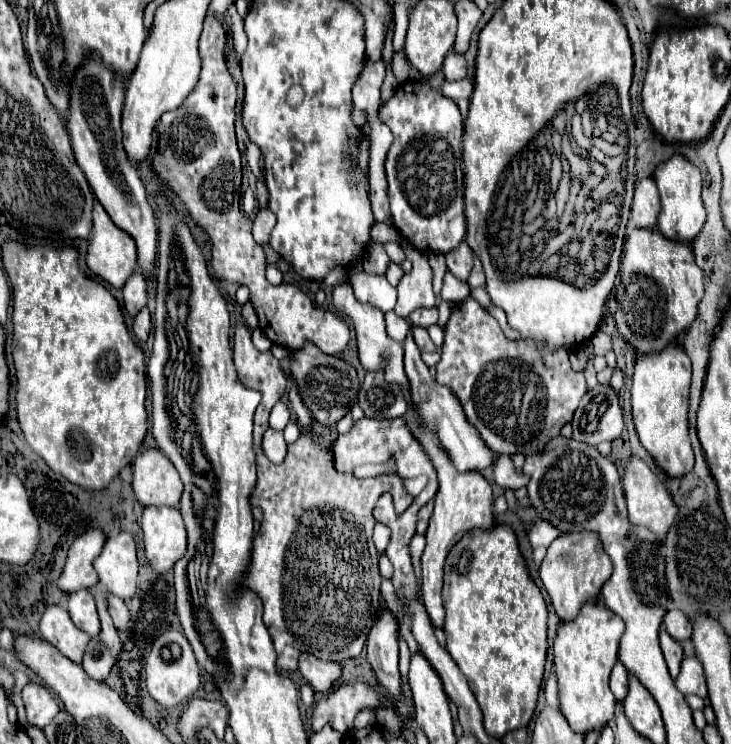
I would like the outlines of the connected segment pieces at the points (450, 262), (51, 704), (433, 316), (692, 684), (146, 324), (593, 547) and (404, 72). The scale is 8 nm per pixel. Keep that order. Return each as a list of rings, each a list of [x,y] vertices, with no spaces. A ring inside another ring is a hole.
[[[462,241],[454,251],[450,251],[450,255],[446,255],[446,267],[456,279],[468,281],[468,275],[472,269],[472,259],[474,259],[474,255],[472,255],[468,243]]]
[[[28,683],[22,689],[22,701],[26,707],[26,723],[34,727],[44,727],[60,711],[56,699],[44,685]]]
[[[430,307],[430,309],[422,309],[422,311],[412,311],[410,315],[410,323],[412,325],[420,325],[420,327],[430,327],[438,321],[438,307]]]
[[[686,657],[682,661],[682,669],[680,675],[676,679],[676,687],[678,691],[682,691],[684,695],[698,695],[702,699],[708,697],[708,687],[706,687],[706,677],[704,677],[704,667],[700,663],[700,659],[696,657]]]
[[[142,307],[142,311],[138,311],[138,315],[134,317],[132,329],[140,341],[146,341],[150,337],[150,311],[148,311],[148,307]]]
[[[576,531],[576,533],[562,533],[556,537],[542,561],[540,579],[550,595],[552,607],[562,621],[570,621],[578,615],[580,607],[588,601],[594,601],[600,595],[602,585],[612,575],[612,561],[602,549],[602,541],[598,533],[590,531]]]
[[[396,53],[396,55],[394,55],[392,67],[394,67],[394,75],[396,75],[396,79],[398,79],[400,83],[406,81],[406,79],[410,77],[410,75],[408,75],[408,71],[410,71],[410,63],[406,61],[404,53]]]

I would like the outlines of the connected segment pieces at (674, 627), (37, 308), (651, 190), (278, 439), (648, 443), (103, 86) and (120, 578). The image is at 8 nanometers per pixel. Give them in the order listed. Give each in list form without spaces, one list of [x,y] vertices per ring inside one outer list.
[[[670,609],[666,613],[664,627],[676,641],[684,641],[684,639],[692,637],[692,621],[678,609]]]
[[[6,241],[2,247],[2,263],[6,269],[6,275],[12,283],[12,325],[14,325],[14,367],[16,367],[16,379],[18,379],[18,393],[16,393],[16,411],[20,429],[28,441],[28,445],[46,461],[46,465],[54,471],[66,477],[70,483],[86,487],[90,491],[100,491],[108,487],[108,483],[126,467],[132,465],[144,437],[148,431],[148,413],[146,413],[146,363],[144,363],[144,351],[136,345],[136,341],[130,337],[122,309],[114,295],[102,287],[100,283],[92,283],[80,267],[78,267],[78,253],[74,249],[63,247],[24,247],[16,241]]]
[[[652,177],[638,181],[634,203],[632,203],[632,223],[636,227],[654,229],[660,211],[660,195]]]
[[[268,427],[268,431],[264,433],[264,453],[272,463],[282,463],[284,455],[286,455],[286,441],[282,431],[276,431],[272,427]]]
[[[672,343],[666,351],[636,359],[632,377],[632,415],[644,449],[670,477],[684,477],[694,467],[694,453],[688,439],[688,391],[692,367],[682,347]]]
[[[84,63],[84,67],[78,69],[72,83],[70,117],[66,127],[70,131],[76,163],[84,171],[96,199],[102,203],[114,225],[124,233],[130,233],[130,237],[134,237],[138,249],[136,269],[148,281],[154,279],[158,227],[156,227],[154,211],[146,197],[146,189],[140,181],[140,175],[136,167],[128,161],[122,147],[120,119],[122,119],[124,95],[126,95],[126,83],[120,83],[120,79],[116,79],[112,71],[108,71],[100,63]]]
[[[126,531],[110,535],[102,553],[94,559],[100,585],[120,599],[130,599],[136,593],[138,557],[134,537]]]

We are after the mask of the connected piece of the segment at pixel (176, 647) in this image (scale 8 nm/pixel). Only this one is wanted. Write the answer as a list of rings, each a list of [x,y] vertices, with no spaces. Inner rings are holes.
[[[170,629],[154,641],[152,651],[146,659],[146,687],[150,697],[166,709],[188,701],[192,693],[200,687],[200,669],[196,665],[196,657],[188,639],[180,631]]]

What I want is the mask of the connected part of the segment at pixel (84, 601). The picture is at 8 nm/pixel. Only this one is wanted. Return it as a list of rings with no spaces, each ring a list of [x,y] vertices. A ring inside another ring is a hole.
[[[88,589],[68,595],[68,613],[76,627],[86,631],[90,637],[100,633],[100,621],[94,607],[94,595]]]

